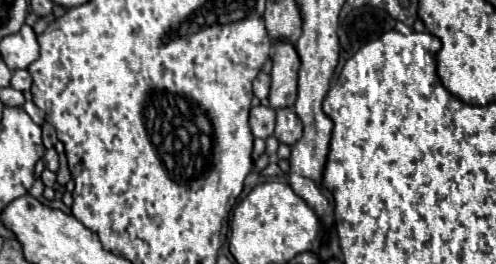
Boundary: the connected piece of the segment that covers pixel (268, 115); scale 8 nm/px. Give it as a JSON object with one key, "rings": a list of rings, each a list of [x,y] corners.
{"rings":[[[256,106],[250,110],[250,128],[252,134],[256,138],[266,140],[268,136],[274,134],[274,120],[276,120],[276,112],[268,106]]]}

